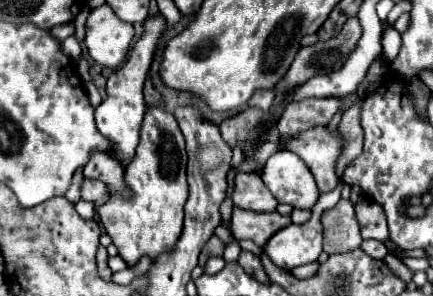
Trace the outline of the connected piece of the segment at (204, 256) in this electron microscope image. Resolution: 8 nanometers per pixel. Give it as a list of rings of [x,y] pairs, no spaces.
[[[212,236],[212,238],[204,244],[204,250],[200,252],[200,266],[204,266],[210,256],[222,256],[222,252],[224,252],[224,242],[218,240],[216,236]]]

